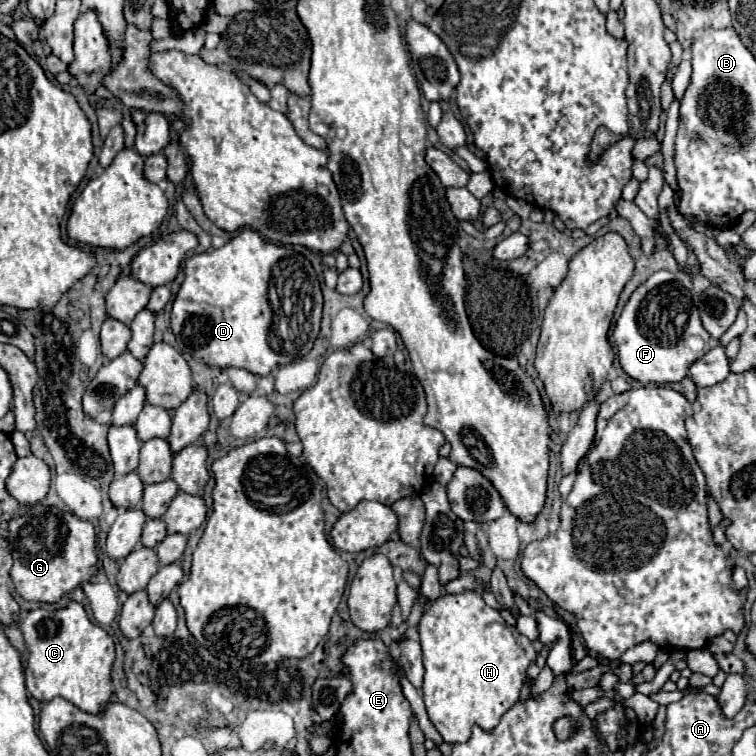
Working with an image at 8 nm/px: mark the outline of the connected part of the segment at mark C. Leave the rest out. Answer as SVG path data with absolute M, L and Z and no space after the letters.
M70 600L60 610L36 608L24 616L22 634L30 650L30 658L24 668L26 688L38 702L62 696L84 712L98 714L106 708L114 694L110 682L112 662L116 658L114 642L106 630L88 618L82 604Z

